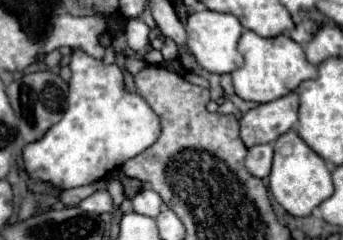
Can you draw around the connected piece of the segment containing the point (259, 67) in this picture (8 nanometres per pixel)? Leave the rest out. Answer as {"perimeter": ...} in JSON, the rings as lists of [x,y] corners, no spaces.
{"perimeter":[[[245,30],[239,38],[237,50],[241,52],[245,62],[239,70],[231,72],[231,76],[235,94],[241,96],[243,100],[271,102],[293,92],[303,80],[317,78],[317,68],[307,62],[303,46],[291,40],[287,34],[279,34],[277,38],[261,38],[259,34]]]}

